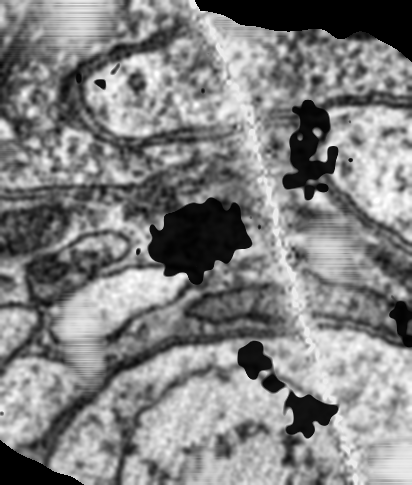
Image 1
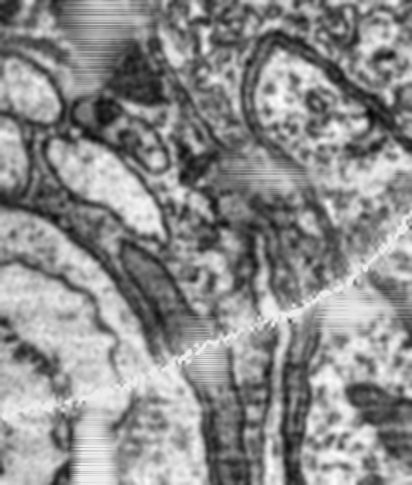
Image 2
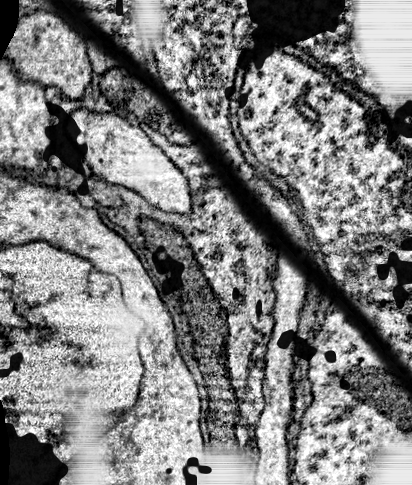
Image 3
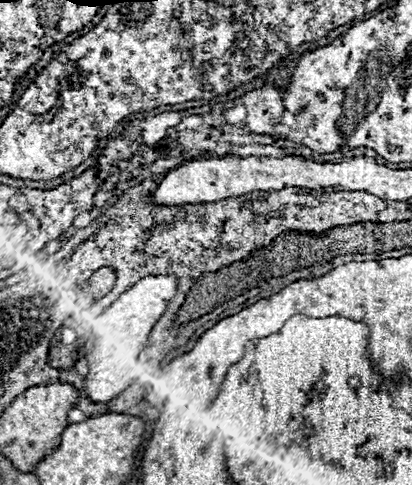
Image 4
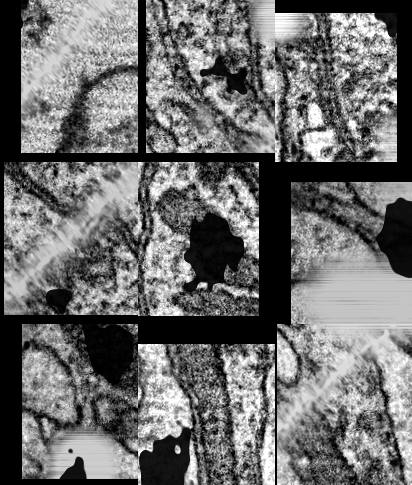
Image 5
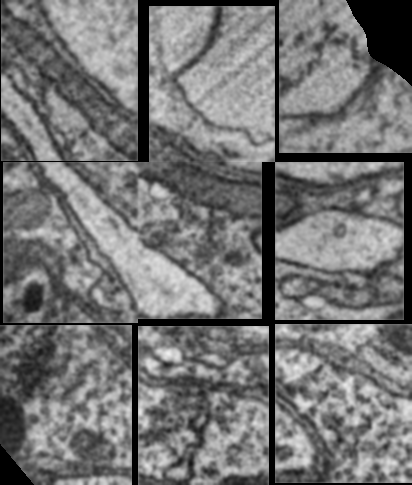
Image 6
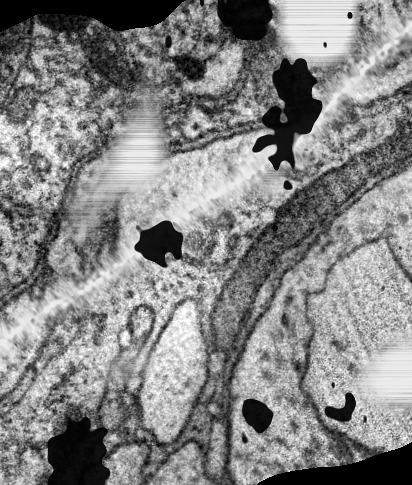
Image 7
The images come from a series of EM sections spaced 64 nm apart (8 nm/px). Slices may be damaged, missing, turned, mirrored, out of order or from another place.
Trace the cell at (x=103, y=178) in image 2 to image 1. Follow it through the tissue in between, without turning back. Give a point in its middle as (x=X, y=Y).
(x=100, y=309)

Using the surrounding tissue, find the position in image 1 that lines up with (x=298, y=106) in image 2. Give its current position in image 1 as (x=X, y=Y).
(x=131, y=95)

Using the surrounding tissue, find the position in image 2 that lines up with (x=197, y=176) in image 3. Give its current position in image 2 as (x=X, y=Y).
(x=168, y=200)

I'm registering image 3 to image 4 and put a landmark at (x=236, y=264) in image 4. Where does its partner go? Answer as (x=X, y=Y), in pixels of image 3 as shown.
(x=195, y=266)

